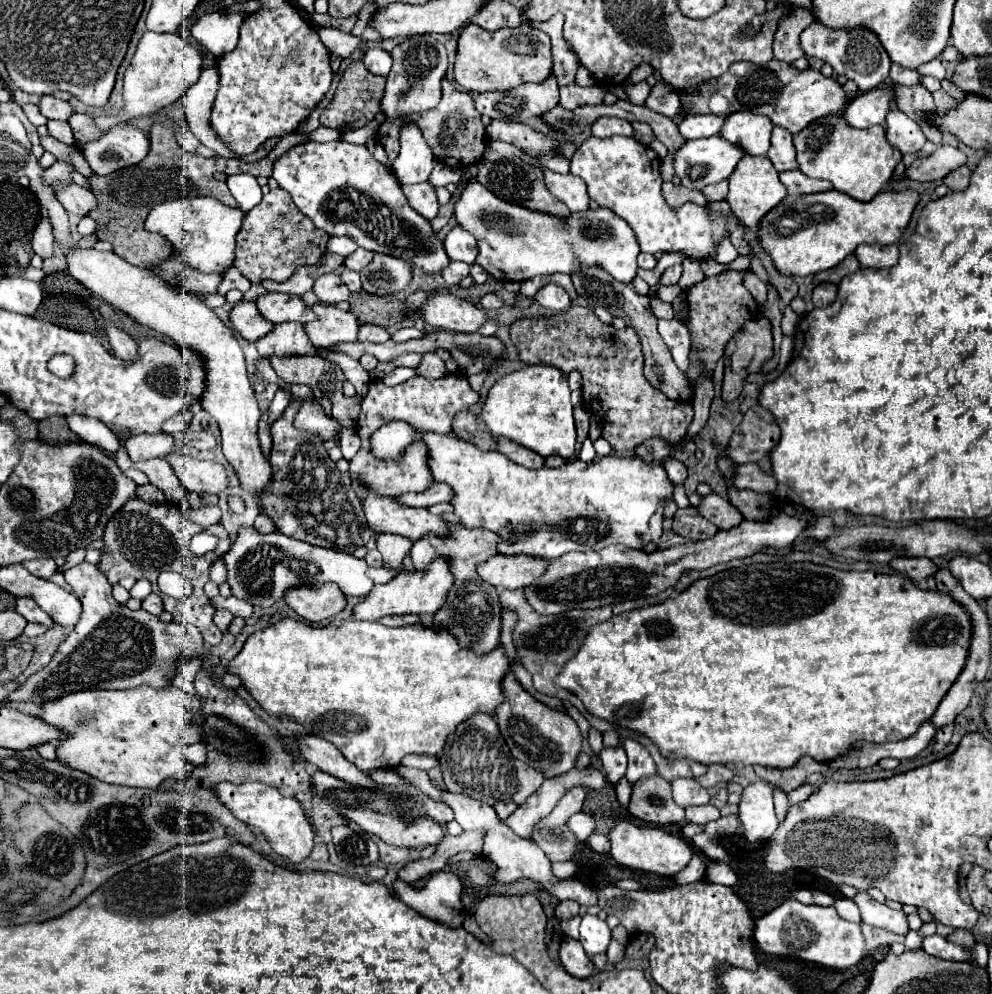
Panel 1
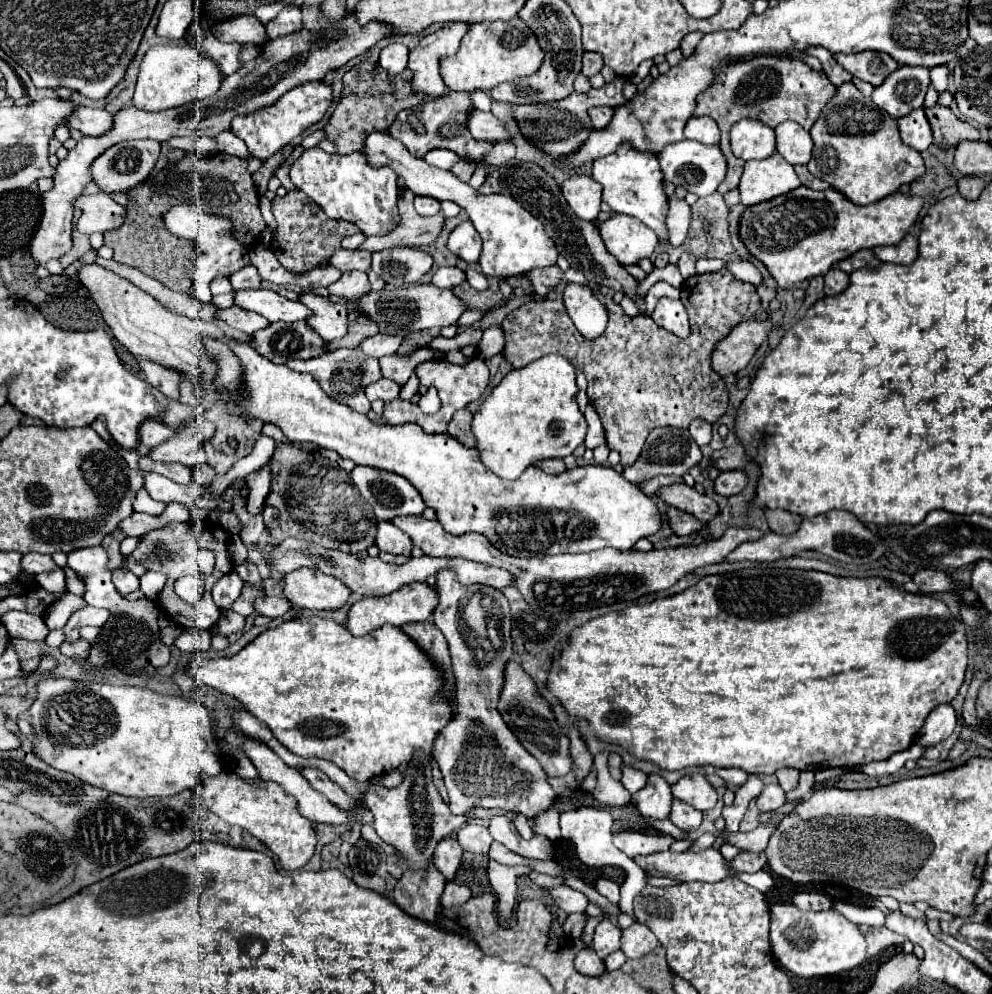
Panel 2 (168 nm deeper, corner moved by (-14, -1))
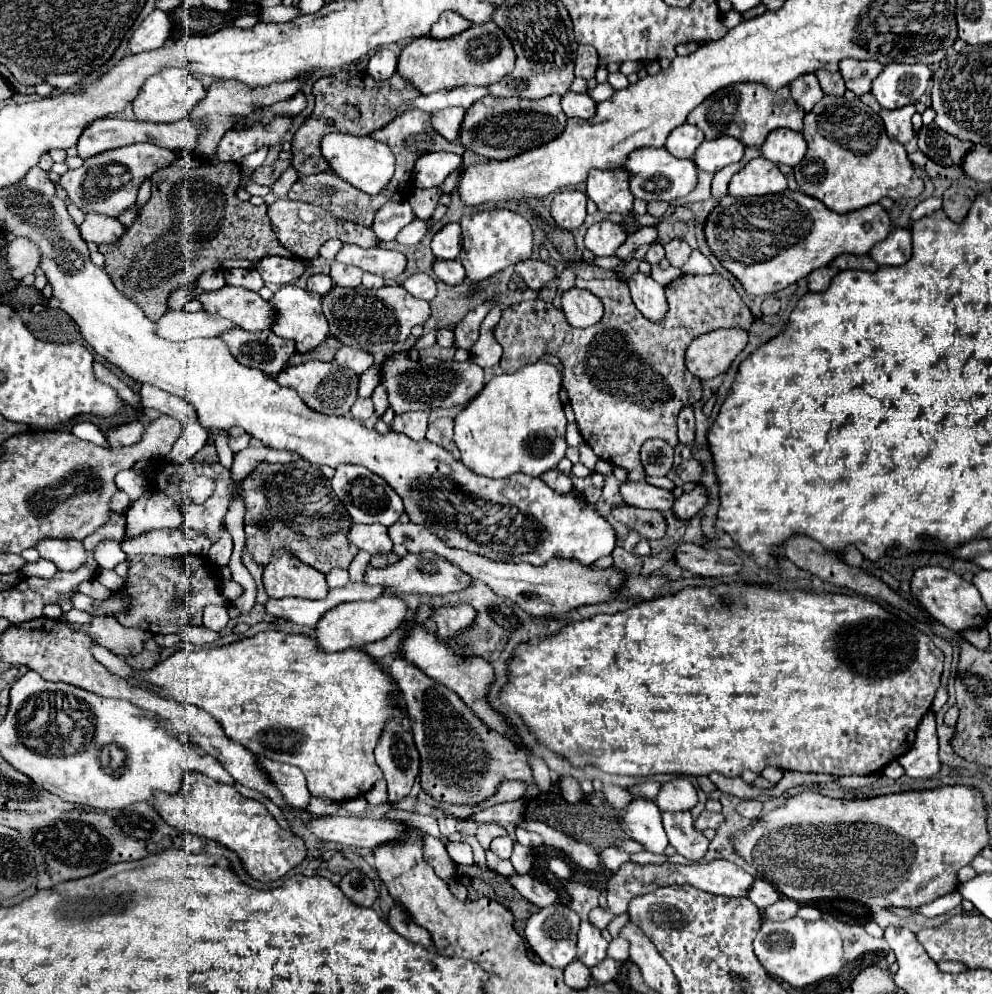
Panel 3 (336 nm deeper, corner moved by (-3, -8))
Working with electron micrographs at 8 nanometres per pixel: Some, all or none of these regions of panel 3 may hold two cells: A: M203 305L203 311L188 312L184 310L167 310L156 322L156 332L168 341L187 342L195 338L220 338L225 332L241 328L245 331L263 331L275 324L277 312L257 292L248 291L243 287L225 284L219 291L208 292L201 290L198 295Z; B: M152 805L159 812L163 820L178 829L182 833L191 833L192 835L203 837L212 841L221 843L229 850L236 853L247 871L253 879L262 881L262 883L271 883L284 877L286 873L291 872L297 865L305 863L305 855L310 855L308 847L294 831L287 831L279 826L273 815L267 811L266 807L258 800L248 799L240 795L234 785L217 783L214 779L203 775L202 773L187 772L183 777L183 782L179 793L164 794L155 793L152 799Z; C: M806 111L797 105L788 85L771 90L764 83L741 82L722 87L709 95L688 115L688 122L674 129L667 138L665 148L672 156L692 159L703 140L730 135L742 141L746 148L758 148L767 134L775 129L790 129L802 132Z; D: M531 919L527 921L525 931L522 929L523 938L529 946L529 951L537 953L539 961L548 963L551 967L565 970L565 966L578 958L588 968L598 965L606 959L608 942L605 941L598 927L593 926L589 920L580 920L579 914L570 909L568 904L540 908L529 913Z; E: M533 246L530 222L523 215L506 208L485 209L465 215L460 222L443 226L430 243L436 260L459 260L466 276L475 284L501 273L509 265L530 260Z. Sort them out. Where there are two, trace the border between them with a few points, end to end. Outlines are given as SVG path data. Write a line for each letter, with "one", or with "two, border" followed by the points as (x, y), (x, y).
A: two, border (203, 310), (224, 316), (230, 319), (237, 327)
B: one
C: two, border (688, 123), (697, 127), (706, 139)
D: two, border (580, 920), (577, 932), (576, 957)
E: two, border (460, 222), (461, 247), (458, 259)

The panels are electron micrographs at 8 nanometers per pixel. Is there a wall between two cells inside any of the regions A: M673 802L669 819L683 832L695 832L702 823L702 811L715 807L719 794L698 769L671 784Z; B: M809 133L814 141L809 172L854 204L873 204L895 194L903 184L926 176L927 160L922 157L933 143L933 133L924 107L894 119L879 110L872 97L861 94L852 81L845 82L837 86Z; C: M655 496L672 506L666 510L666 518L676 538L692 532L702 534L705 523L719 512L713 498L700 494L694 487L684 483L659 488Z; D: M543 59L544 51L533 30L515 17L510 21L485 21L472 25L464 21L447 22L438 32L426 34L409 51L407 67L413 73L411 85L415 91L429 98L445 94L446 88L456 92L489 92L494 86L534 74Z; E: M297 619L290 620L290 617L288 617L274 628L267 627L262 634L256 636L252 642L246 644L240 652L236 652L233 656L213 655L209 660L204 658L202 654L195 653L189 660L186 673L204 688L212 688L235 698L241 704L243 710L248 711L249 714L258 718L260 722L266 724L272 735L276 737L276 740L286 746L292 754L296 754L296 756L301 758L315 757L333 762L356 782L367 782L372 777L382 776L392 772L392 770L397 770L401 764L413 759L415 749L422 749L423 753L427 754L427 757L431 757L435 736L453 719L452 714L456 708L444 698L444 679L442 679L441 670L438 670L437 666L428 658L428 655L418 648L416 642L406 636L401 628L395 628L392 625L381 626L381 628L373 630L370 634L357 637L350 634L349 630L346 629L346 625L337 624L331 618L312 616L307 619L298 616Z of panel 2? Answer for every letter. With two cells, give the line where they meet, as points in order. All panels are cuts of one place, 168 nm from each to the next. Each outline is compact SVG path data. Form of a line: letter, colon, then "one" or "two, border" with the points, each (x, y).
A: two, border (673, 799), (681, 799), (701, 811)
B: two, border (897, 119), (896, 123), (901, 139), (923, 154)
C: two, border (672, 507), (690, 513), (704, 523)
D: two, border (471, 25), (456, 51), (439, 61), (439, 74), (447, 87)
E: one

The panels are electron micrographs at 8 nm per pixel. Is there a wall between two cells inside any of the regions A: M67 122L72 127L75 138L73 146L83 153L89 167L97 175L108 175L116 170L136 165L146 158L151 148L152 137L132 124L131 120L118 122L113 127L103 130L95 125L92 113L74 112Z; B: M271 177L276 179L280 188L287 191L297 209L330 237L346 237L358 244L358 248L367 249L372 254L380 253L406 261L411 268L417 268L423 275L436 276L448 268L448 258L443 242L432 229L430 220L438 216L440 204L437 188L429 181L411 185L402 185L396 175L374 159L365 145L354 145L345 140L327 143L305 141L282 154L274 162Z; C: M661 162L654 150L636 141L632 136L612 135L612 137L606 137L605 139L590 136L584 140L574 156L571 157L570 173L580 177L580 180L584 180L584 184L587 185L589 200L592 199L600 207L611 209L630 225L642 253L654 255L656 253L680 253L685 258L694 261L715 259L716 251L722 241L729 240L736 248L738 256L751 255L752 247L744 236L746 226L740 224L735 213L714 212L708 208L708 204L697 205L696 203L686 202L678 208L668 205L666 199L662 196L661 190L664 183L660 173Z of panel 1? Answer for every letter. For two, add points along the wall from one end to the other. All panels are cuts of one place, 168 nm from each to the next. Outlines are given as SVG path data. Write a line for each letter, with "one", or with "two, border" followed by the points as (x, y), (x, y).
A: two, border (105, 130), (97, 138), (84, 142), (80, 146), (80, 150)
B: two, border (402, 185), (402, 192), (409, 206), (429, 220)
C: one

